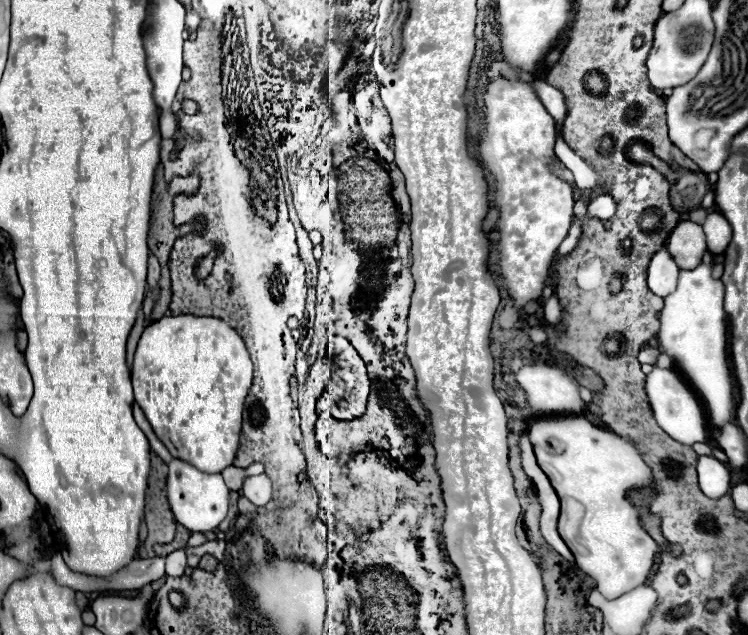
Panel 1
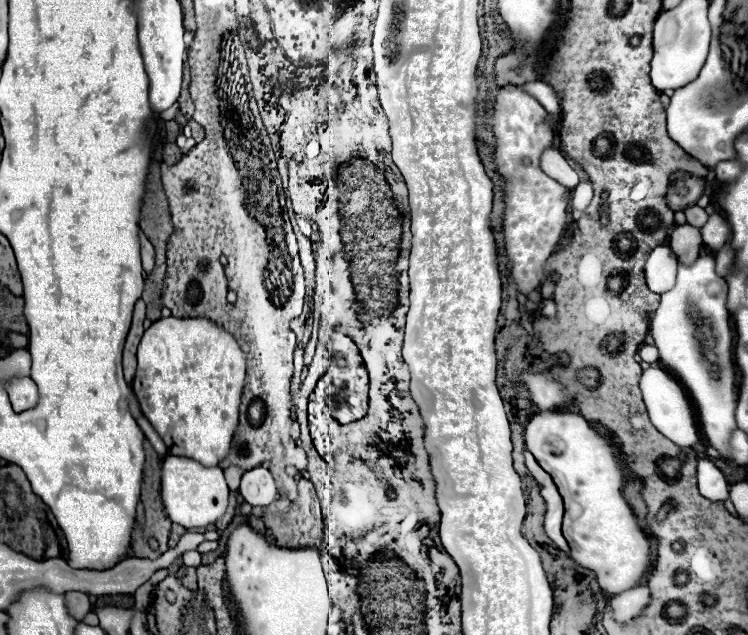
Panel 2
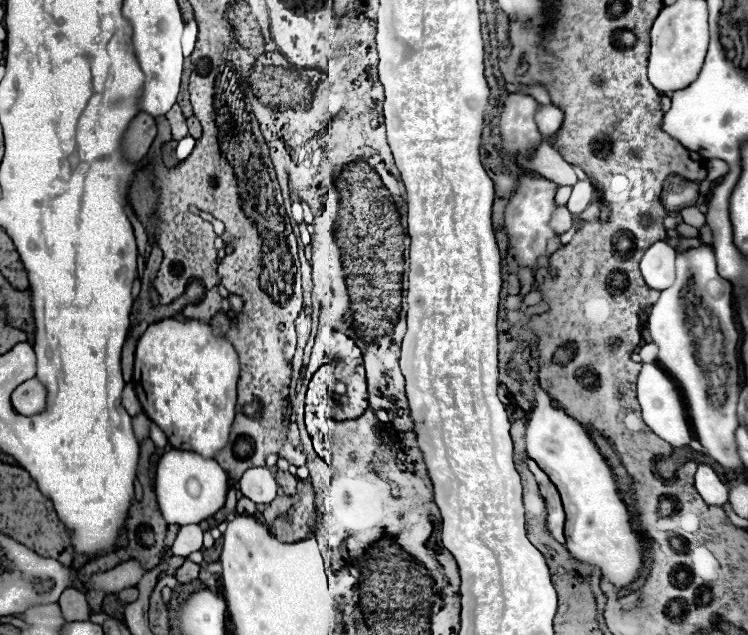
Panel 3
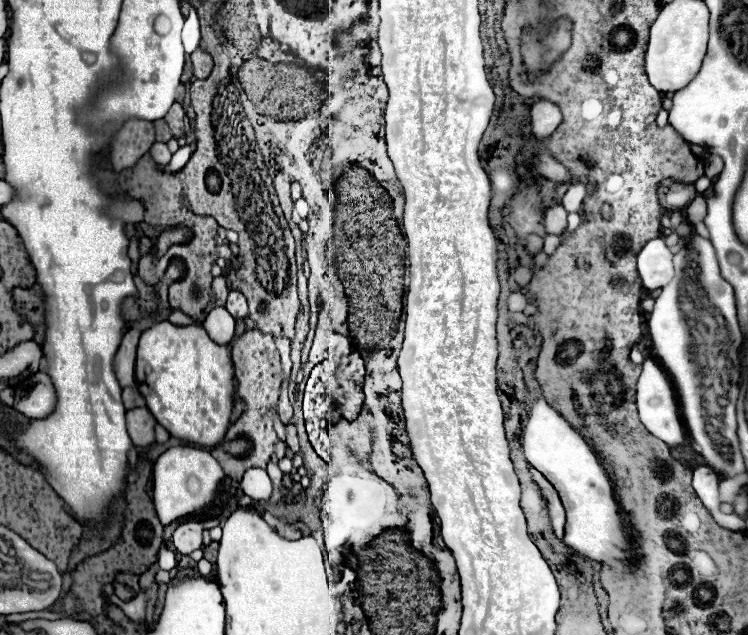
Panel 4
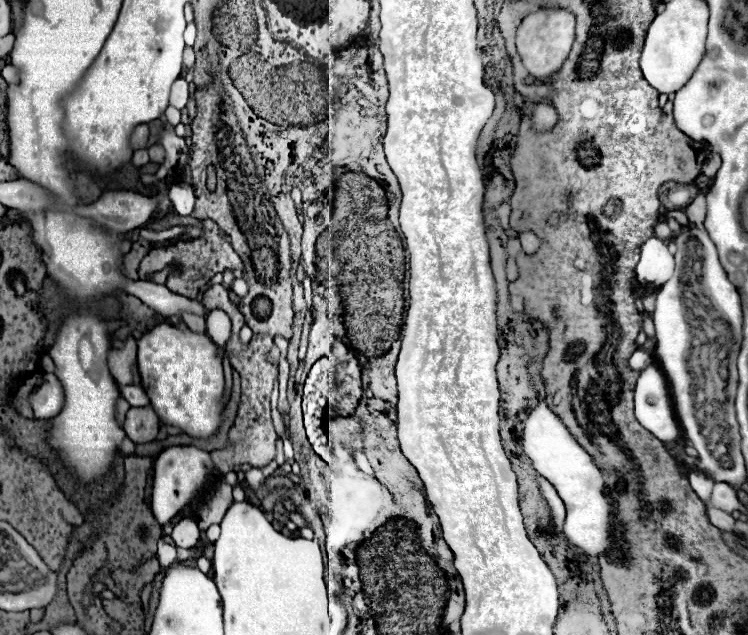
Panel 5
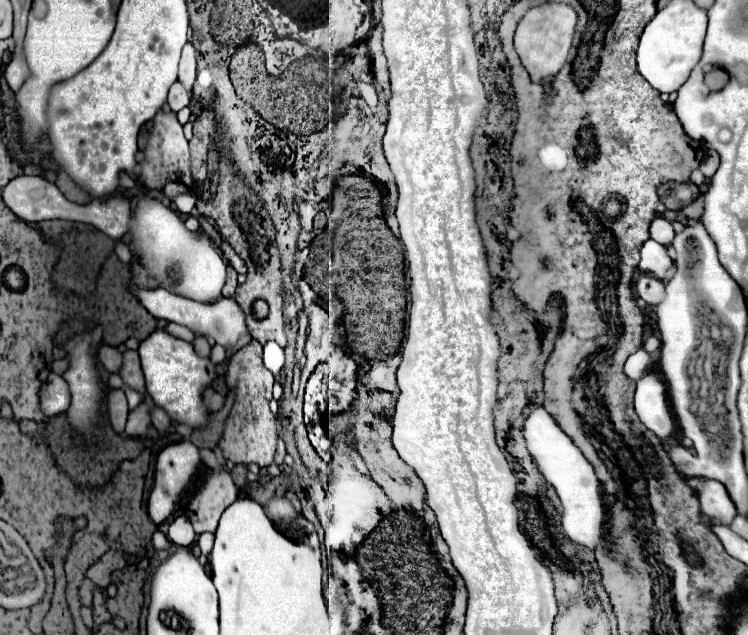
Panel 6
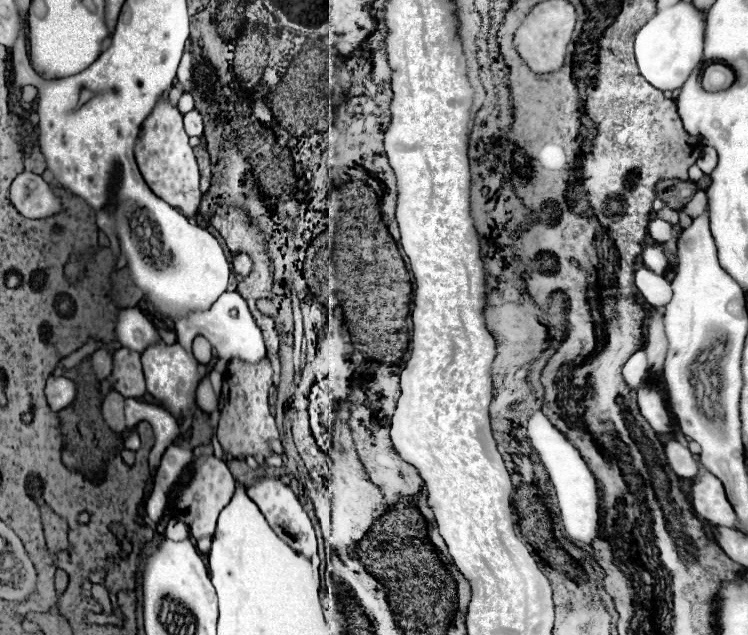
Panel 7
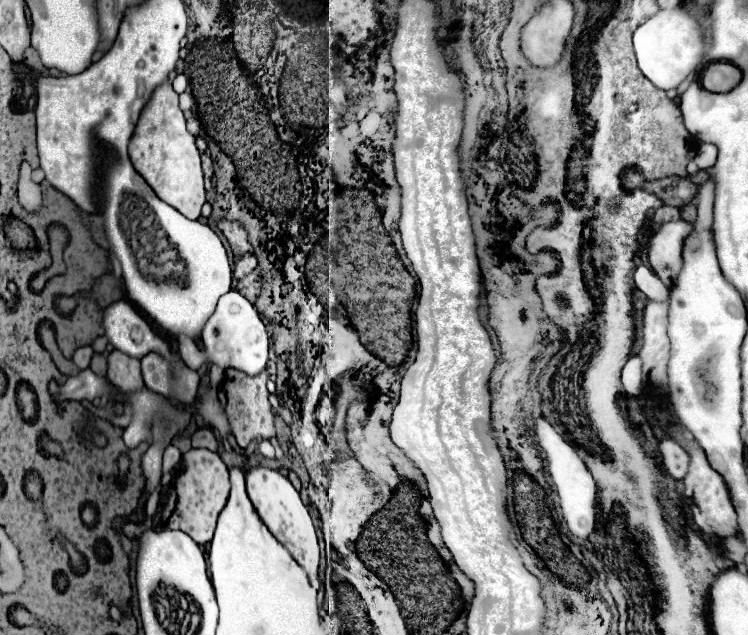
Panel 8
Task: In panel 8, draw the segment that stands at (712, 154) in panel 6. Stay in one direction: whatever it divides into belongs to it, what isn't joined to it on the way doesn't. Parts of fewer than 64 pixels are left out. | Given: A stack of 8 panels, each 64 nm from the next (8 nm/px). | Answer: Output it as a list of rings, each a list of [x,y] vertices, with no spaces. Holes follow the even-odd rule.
[[[702,144],[698,150],[698,156],[694,158],[694,162],[698,164],[700,170],[708,170],[714,166],[718,156],[718,149],[712,144]]]

